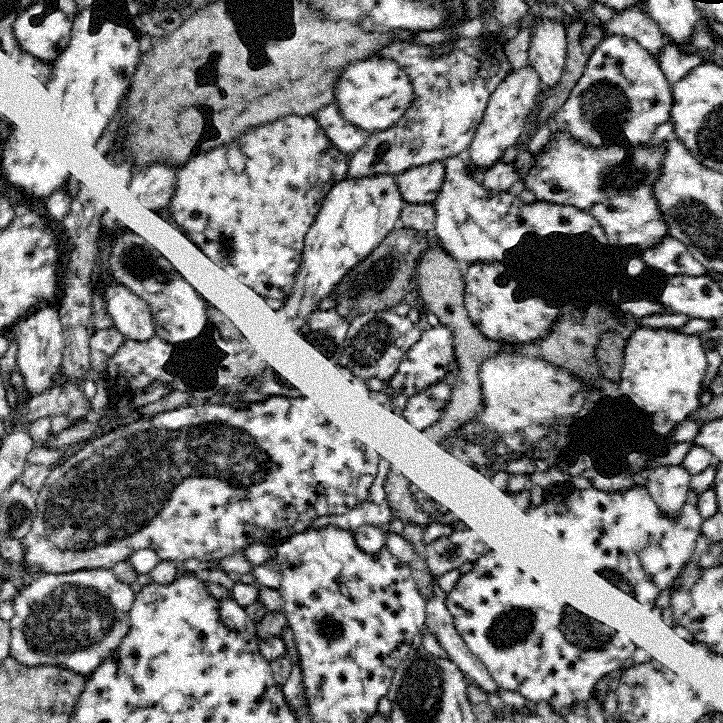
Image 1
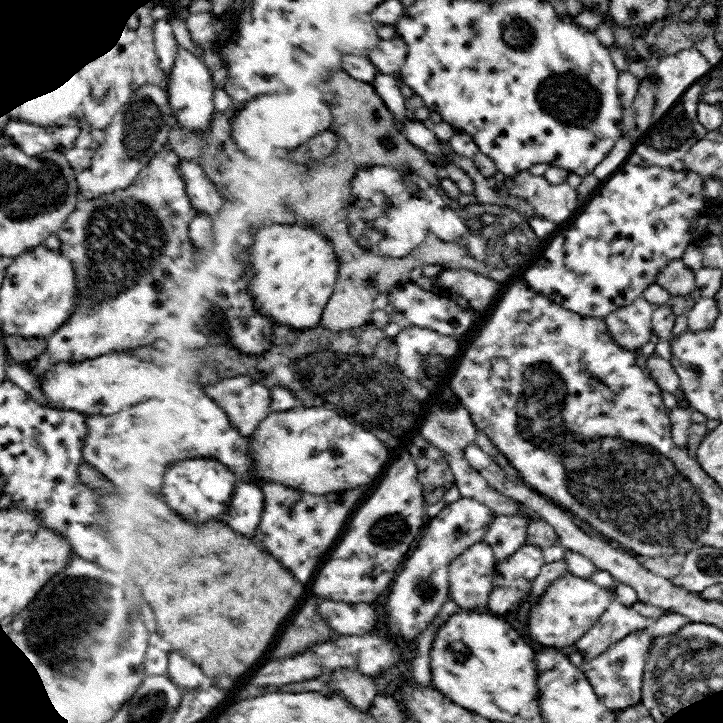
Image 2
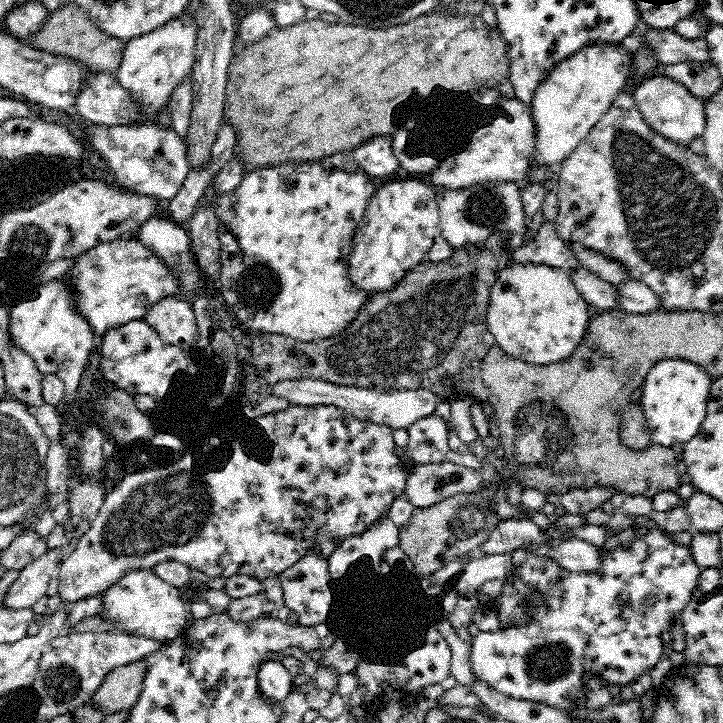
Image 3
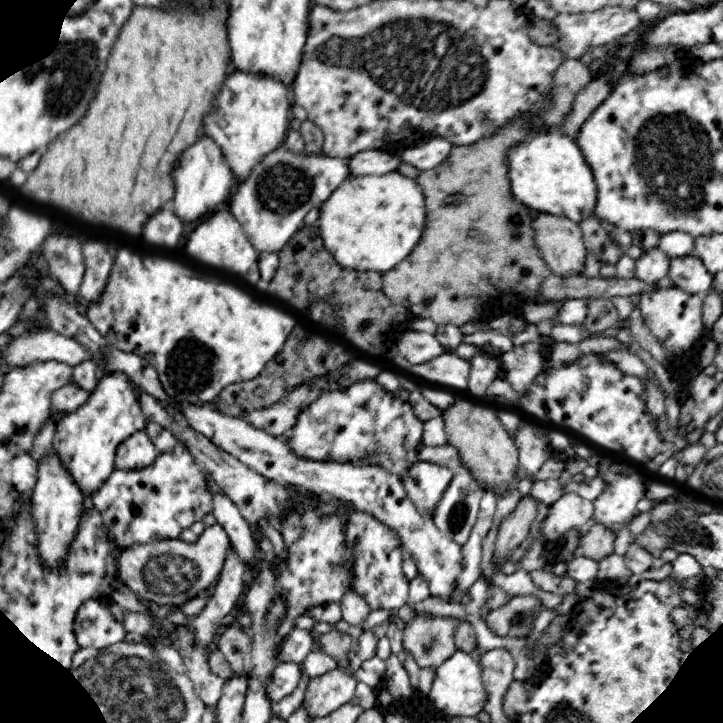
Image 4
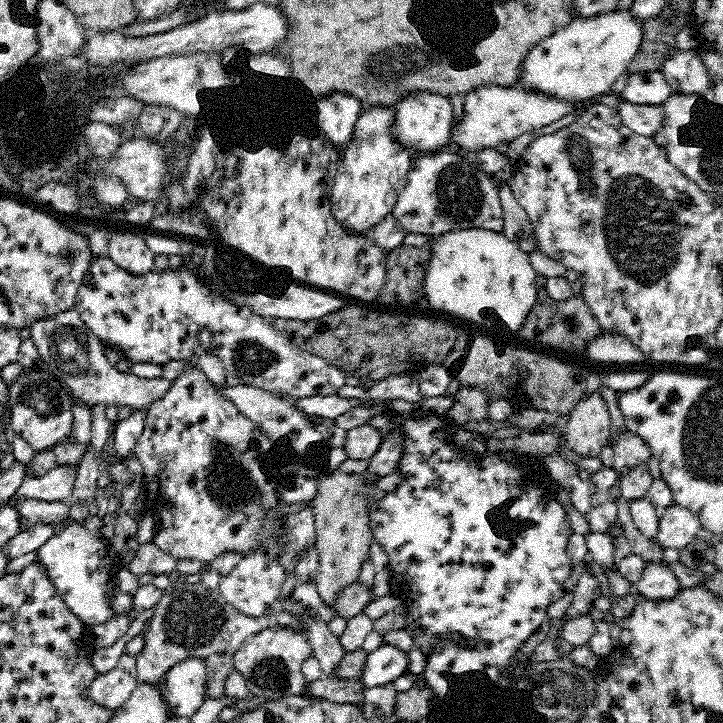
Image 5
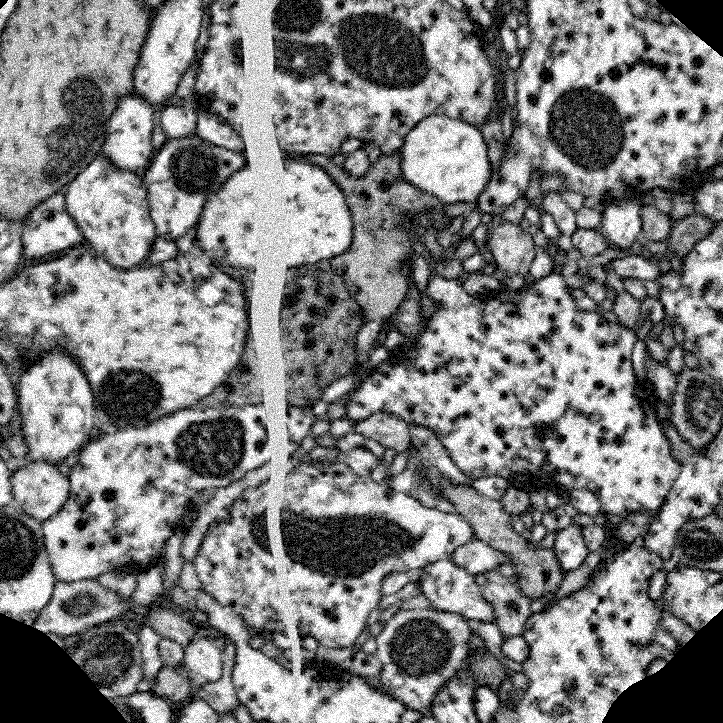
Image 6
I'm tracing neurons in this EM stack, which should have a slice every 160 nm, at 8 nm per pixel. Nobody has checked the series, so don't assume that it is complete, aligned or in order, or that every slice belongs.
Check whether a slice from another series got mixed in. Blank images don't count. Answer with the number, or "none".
none

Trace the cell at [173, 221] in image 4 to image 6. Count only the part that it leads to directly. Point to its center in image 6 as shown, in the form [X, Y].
[51, 229]

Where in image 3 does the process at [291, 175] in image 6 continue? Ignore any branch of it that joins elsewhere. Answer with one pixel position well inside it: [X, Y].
[536, 314]

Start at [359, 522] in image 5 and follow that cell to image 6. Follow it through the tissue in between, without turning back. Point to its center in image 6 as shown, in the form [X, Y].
[539, 573]

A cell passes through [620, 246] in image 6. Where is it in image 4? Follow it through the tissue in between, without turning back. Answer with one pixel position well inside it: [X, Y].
[718, 251]

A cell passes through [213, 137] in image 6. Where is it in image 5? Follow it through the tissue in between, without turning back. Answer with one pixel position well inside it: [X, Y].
[518, 229]

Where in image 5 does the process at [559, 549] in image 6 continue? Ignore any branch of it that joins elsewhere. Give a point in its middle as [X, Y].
[386, 664]

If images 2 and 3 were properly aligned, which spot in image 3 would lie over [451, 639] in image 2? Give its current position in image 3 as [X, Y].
[134, 279]

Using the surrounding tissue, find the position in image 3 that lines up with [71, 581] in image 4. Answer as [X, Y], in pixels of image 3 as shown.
[40, 347]

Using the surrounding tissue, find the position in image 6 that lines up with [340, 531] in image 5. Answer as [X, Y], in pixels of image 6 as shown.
[454, 486]

